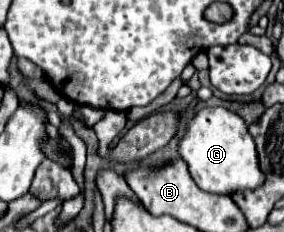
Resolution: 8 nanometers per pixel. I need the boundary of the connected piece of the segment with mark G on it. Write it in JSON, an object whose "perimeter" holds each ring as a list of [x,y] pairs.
{"perimeter":[[[207,106],[197,110],[179,140],[179,156],[187,162],[195,184],[205,192],[233,194],[239,190],[253,190],[265,182],[265,176],[257,164],[255,142],[245,120],[223,106]]]}

